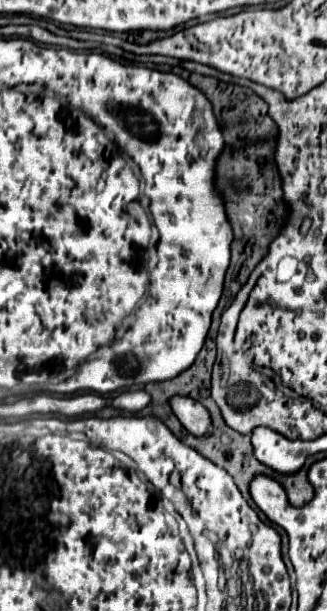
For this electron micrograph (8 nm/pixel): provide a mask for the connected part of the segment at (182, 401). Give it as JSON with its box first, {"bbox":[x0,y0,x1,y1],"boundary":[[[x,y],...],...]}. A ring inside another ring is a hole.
{"bbox":[172,396,210,436],"boundary":[[[174,396],[172,398],[172,410],[178,416],[178,420],[182,422],[182,426],[194,434],[194,436],[208,436],[210,434],[210,412],[196,400],[192,398],[182,398],[182,396]]]}

